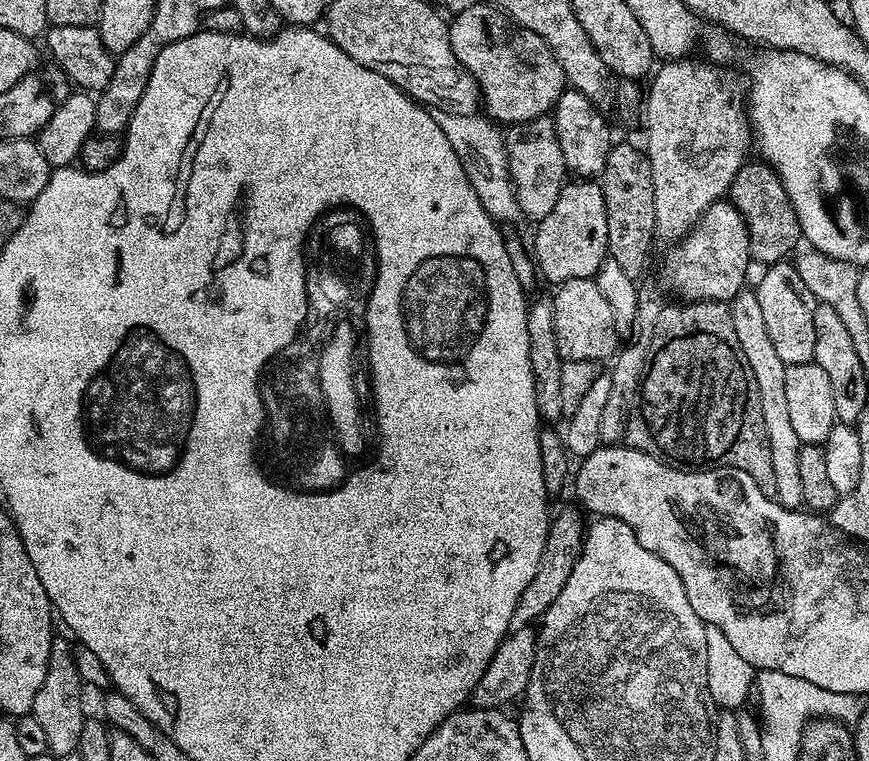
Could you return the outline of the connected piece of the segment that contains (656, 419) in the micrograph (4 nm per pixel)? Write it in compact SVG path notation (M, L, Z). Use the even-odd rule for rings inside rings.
M693 300L691 302L669 303L660 311L660 320L654 330L652 350L648 357L648 368L640 381L640 395L632 409L632 416L624 431L627 447L637 448L651 456L673 466L723 466L742 470L758 482L758 490L762 494L775 497L778 490L778 478L774 478L774 462L770 458L770 442L766 438L766 422L762 422L762 402L758 402L758 382L754 382L754 370L750 370L750 362L746 362L746 354L742 354L742 345L738 342L734 322L730 318L730 307L723 300Z

